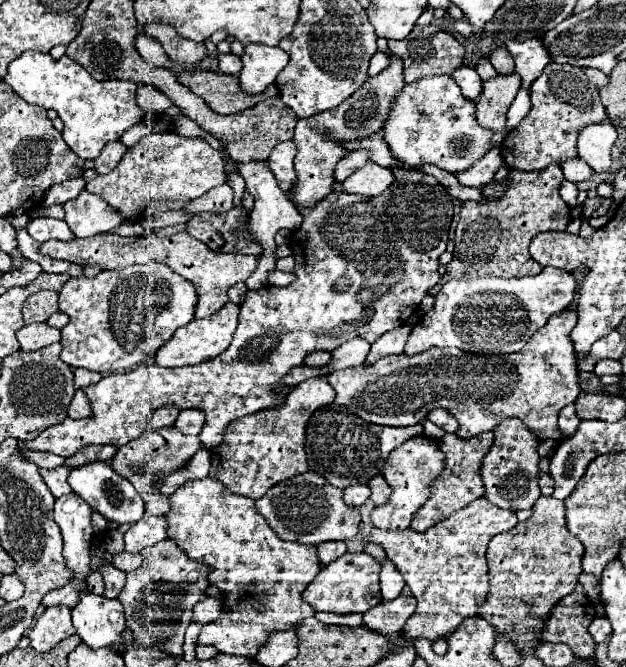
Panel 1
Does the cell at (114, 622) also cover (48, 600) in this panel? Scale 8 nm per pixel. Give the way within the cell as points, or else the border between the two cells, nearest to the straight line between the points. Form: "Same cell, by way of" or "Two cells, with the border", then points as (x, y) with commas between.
Two cells, with the border (71, 609), (75, 608), (78, 605), (79, 597), (81, 597), (81, 595), (84, 592), (87, 592), (88, 590)

